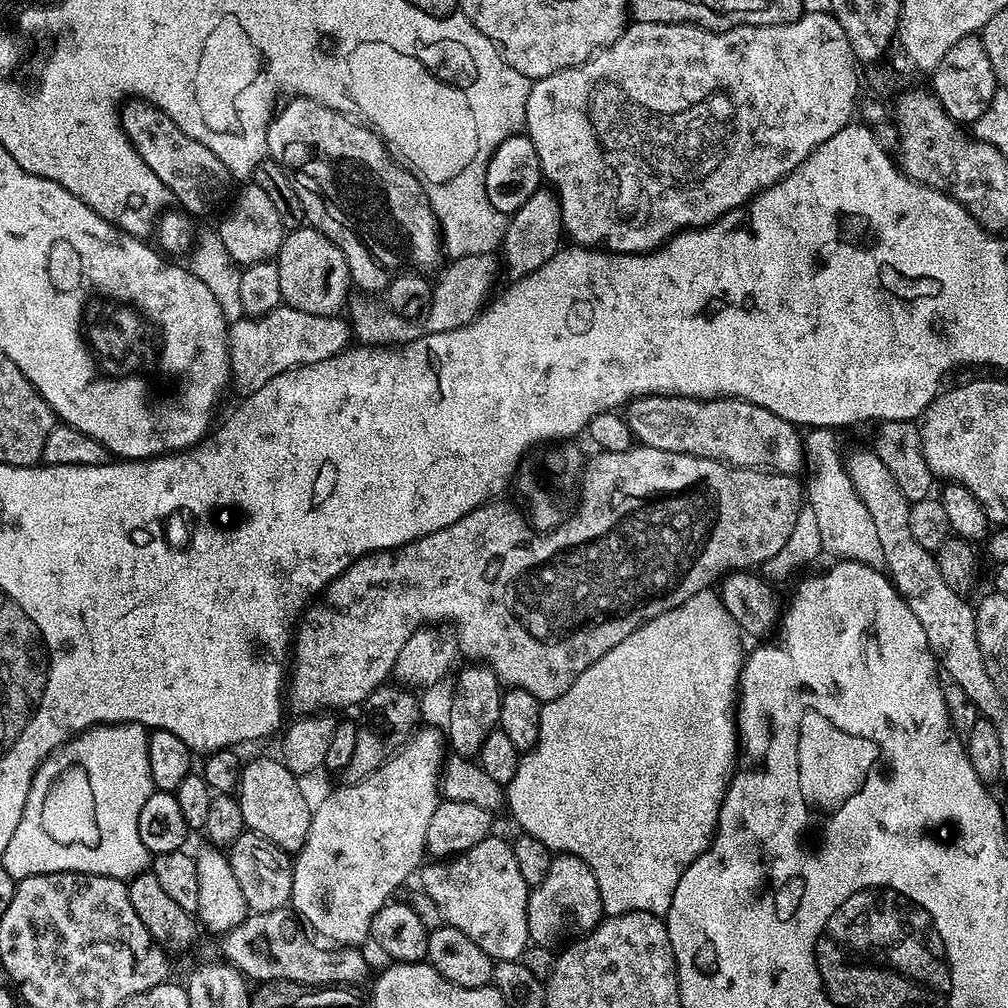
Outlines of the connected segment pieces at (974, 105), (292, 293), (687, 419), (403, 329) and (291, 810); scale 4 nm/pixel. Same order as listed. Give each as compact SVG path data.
M976 34L964 36L954 42L954 46L944 52L944 57L938 62L936 71L931 73L930 80L931 91L938 98L938 102L942 102L953 120L964 126L975 125L976 119L998 89L990 58L986 58L983 39Z
M311 225L291 229L282 239L274 258L278 266L278 286L281 301L294 310L319 316L335 316L350 300L348 288L353 287L352 275L341 250L334 242Z
M641 396L627 405L626 419L633 437L646 448L701 456L723 464L733 464L736 468L780 472L783 476L799 473L799 468L806 464L801 429L749 400Z
M483 252L477 256L455 257L451 261L452 265L443 269L444 277L432 284L432 300L418 322L405 320L404 317L395 314L387 314L388 316L380 320L380 312L374 305L367 304L364 300L353 299L350 304L350 324L354 329L355 339L364 346L399 346L407 344L410 340L417 340L419 336L458 330L479 315L485 303L484 298L496 278L495 259L497 260L497 257L490 252Z
M260 756L243 765L240 774L238 799L244 827L247 831L265 836L272 844L277 844L283 852L299 853L310 834L313 805L308 805L304 792L300 789L301 781L279 759L271 760Z

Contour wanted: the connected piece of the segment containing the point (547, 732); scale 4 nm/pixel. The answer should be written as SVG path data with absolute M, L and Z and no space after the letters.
M712 590L699 592L686 602L682 602L677 608L672 608L668 612L658 614L653 620L648 620L644 624L641 624L640 627L634 630L634 634L630 634L630 638L622 638L622 642L618 642L618 646L614 646L614 650L610 650L605 656L598 658L598 662L594 662L594 666L590 666L585 672L578 674L578 678L574 678L574 686L570 686L570 690L566 690L566 694L547 701L541 707L540 737L531 752L521 755L518 774L514 774L512 781L506 785L506 808L507 811L512 811L512 816L516 819L516 824L520 827L519 831L523 835L538 838L538 842L549 845L553 853L568 853L572 856L577 856L589 864L594 872L594 876L597 878L604 916L617 916L623 912L649 912L661 918L667 917L670 910L670 902L674 898L674 892L678 886L678 882L682 878L682 874L712 845L712 837L716 835L716 823L720 817L720 807L724 801L724 795L728 793L732 777L738 771L738 725L736 723L736 710L738 707L740 672L744 668L744 661L746 659L746 647L744 648L744 644L740 639L742 639L742 633L736 621L732 619L732 615L726 610L726 606L720 601L719 595L715 591L712 592Z

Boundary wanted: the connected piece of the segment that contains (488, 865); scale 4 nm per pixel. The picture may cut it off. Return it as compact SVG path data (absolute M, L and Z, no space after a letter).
M493 834L461 856L428 863L419 869L419 887L430 894L444 924L462 930L466 938L478 942L493 961L521 959L530 944L527 930L530 889L518 870L511 843L507 839L504 841L499 834Z

